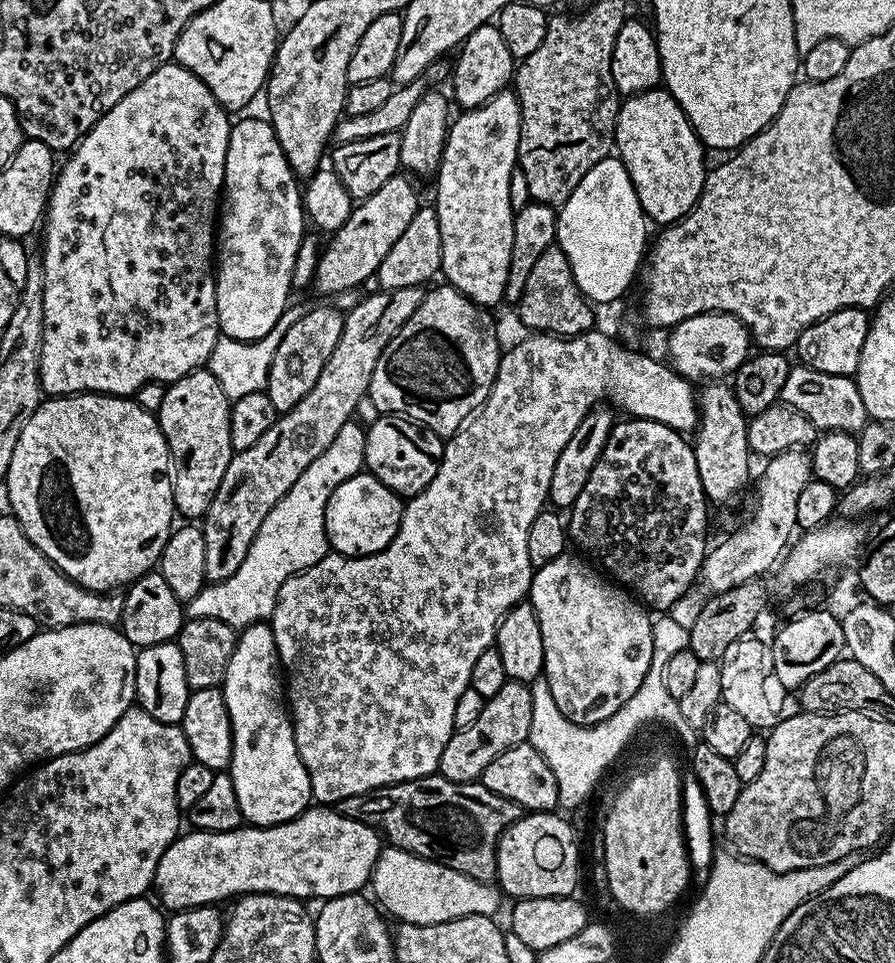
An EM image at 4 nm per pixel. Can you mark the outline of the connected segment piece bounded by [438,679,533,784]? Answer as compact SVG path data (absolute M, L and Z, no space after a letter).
M507 680L498 690L498 694L487 697L482 706L482 714L478 714L470 726L453 731L452 737L442 750L442 758L438 769L439 775L445 776L455 784L470 784L479 781L482 770L498 758L506 750L525 743L530 734L530 716L533 703L529 685L520 680Z

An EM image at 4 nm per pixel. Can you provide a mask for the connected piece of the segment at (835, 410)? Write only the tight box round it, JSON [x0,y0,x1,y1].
[780,366,869,433]

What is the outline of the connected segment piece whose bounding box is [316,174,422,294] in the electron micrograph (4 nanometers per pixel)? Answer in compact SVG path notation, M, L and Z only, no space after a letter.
M404 174L392 176L390 182L374 190L370 198L359 201L350 218L346 218L337 232L331 233L329 240L332 241L323 245L320 261L316 264L316 276L322 291L339 294L345 290L356 290L359 284L375 277L378 266L382 266L382 258L390 254L390 246L398 242L402 230L410 226L410 218L414 218L417 208L421 207L422 200L411 182Z

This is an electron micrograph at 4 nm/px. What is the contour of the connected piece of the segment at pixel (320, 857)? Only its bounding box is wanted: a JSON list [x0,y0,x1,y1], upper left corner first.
[154,806,382,912]

